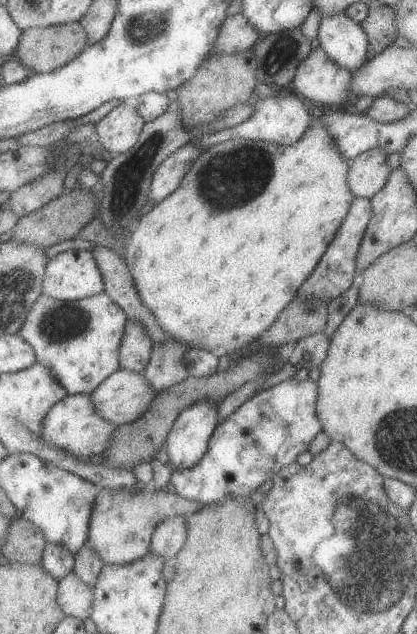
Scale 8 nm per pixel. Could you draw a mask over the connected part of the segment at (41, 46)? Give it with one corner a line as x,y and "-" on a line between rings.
82,22
48,28
30,28
24,32
17,58
38,74
62,69
82,55
91,45
92,37

